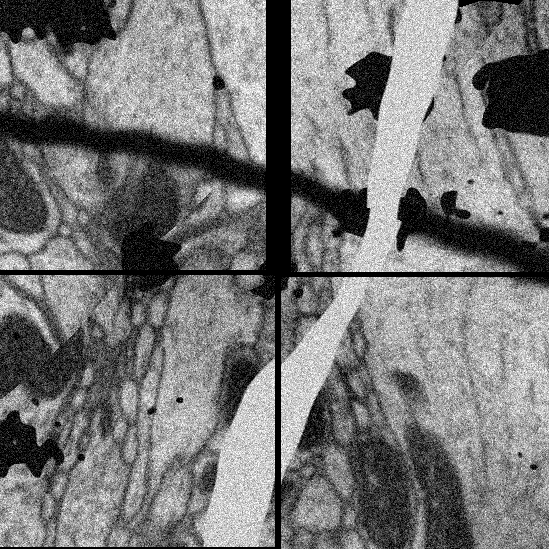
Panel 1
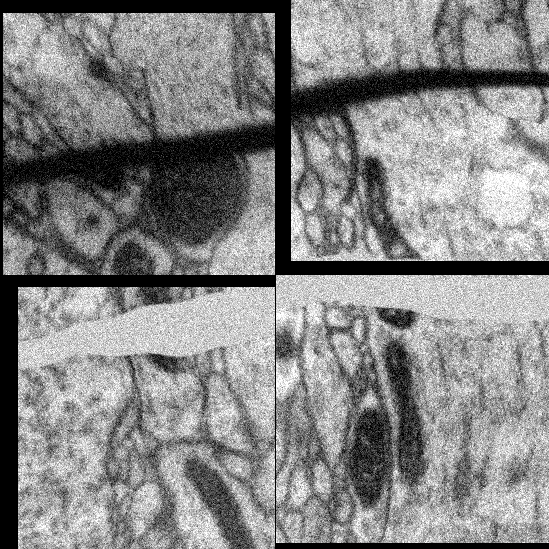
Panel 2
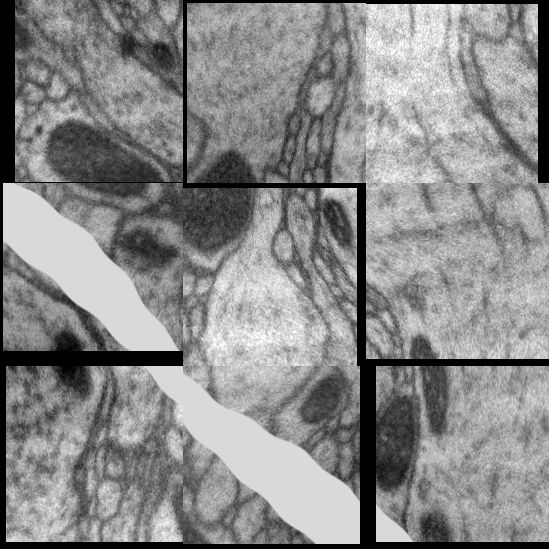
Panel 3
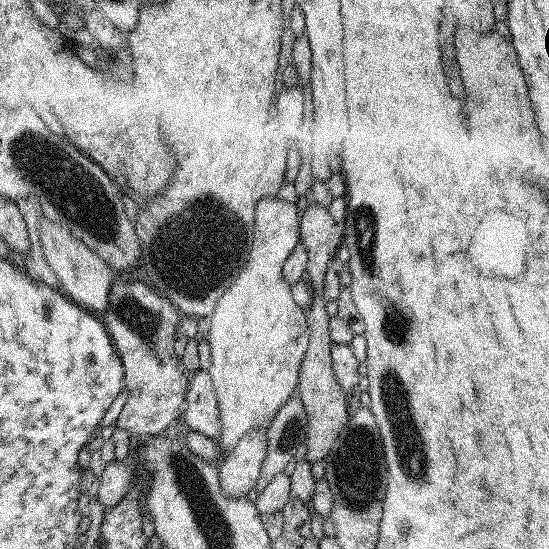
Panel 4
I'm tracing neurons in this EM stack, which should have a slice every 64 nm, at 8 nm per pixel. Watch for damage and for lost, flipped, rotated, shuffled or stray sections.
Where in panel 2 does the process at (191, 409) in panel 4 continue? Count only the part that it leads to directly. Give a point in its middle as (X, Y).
(227, 428)

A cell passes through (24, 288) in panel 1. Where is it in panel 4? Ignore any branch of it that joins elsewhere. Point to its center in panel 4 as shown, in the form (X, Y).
(82, 275)

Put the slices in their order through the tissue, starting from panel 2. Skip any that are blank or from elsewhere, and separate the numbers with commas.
2, 4, 3, 1

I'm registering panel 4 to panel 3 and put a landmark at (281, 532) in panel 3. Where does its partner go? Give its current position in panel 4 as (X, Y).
(299, 517)

